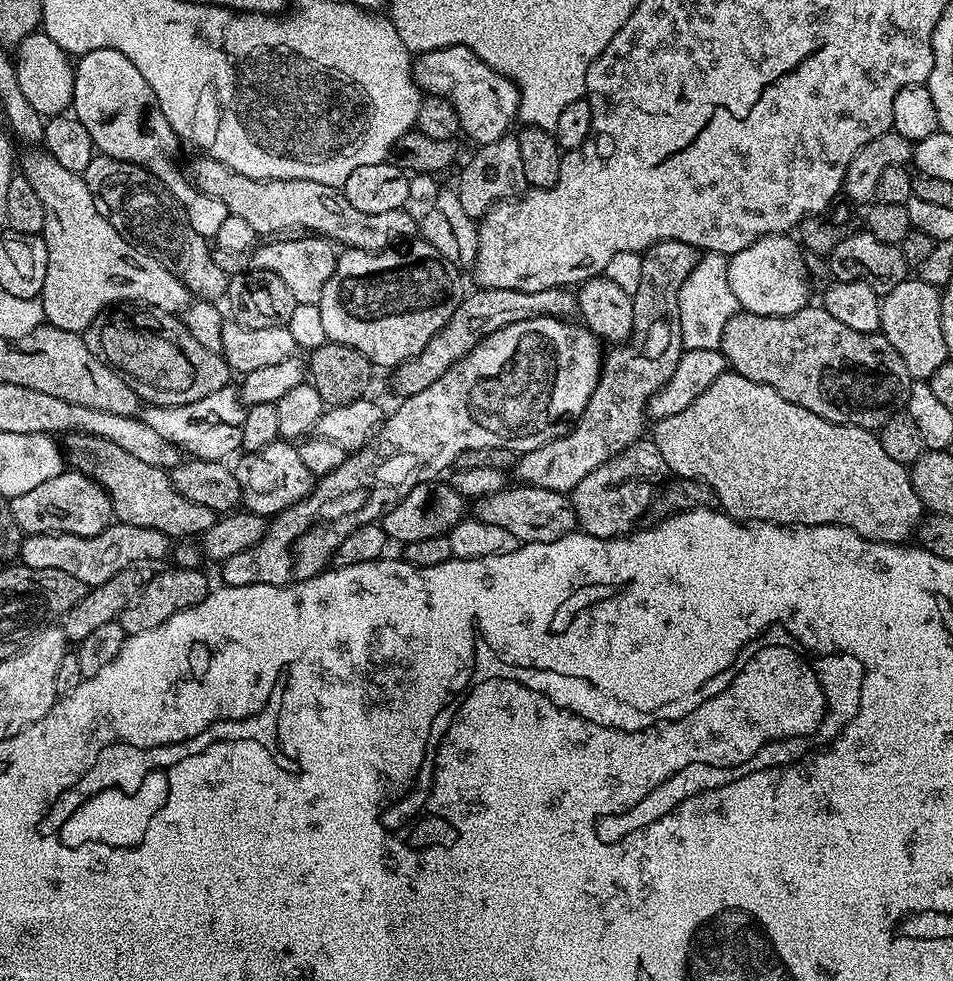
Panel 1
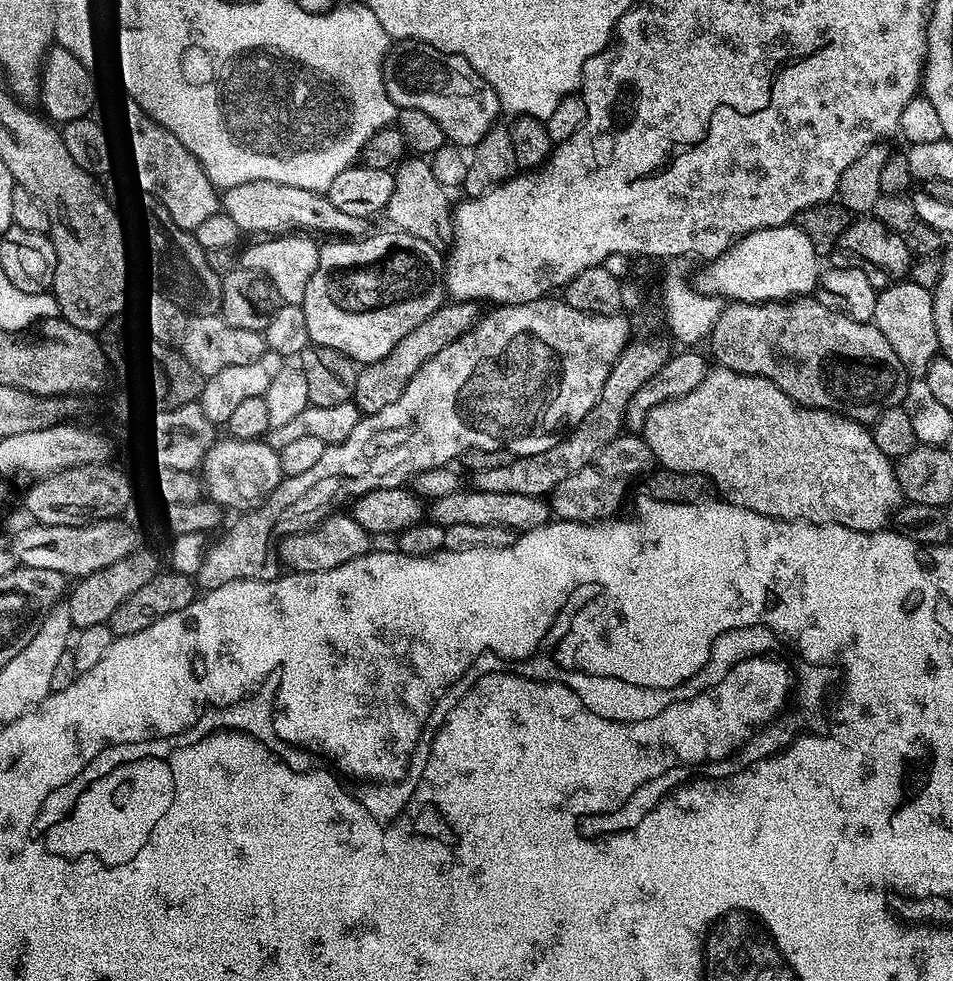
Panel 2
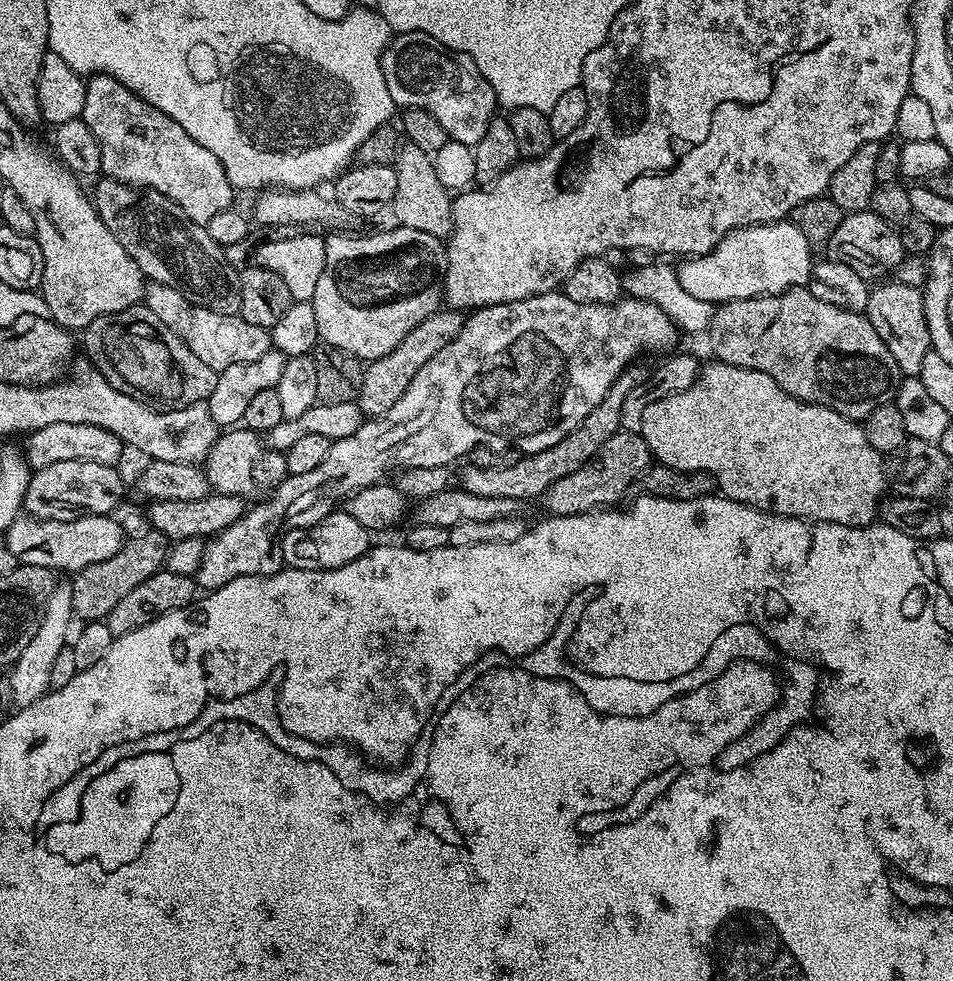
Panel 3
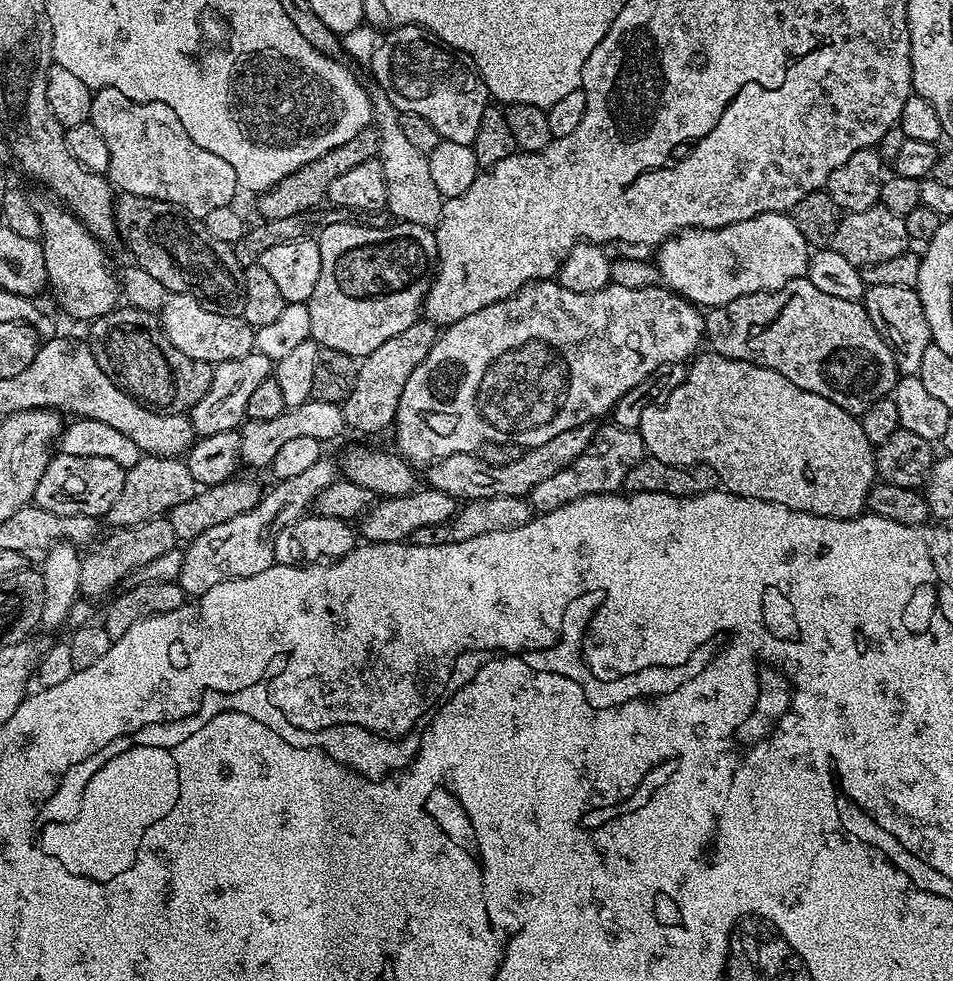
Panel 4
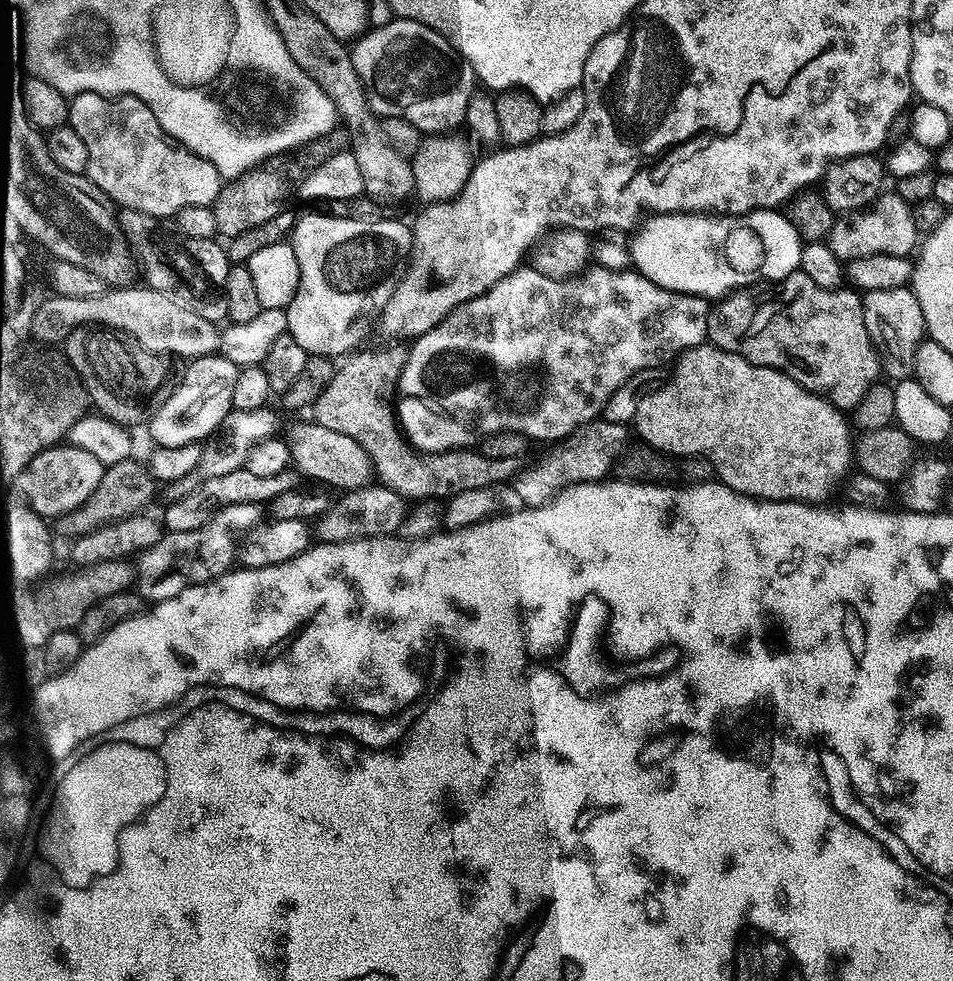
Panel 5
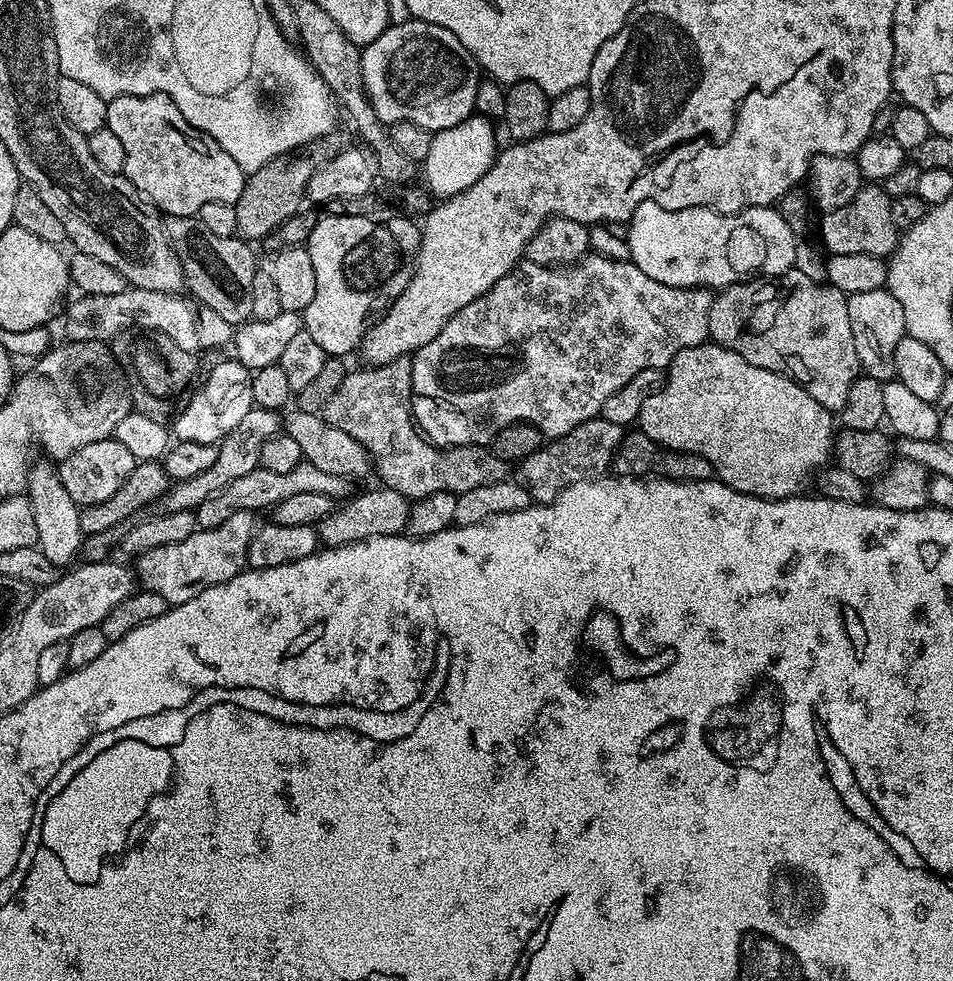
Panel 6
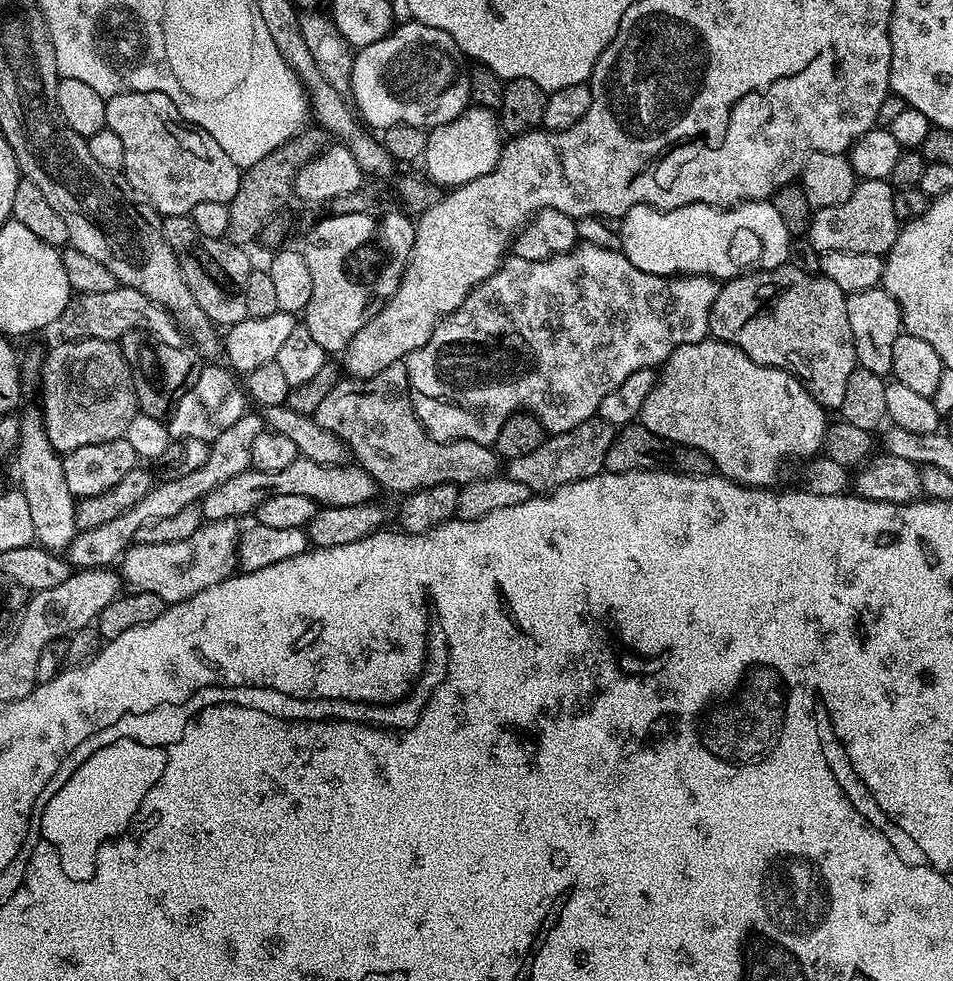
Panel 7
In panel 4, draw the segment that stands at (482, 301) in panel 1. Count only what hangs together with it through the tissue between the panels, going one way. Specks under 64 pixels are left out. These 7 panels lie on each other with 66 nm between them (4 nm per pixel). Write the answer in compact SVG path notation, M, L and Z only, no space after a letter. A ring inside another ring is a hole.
M421 320L406 327L398 336L383 339L377 350L372 351L360 363L358 381L342 407L345 423L364 434L376 434L395 423L402 390L410 374L426 358L439 334L437 325Z

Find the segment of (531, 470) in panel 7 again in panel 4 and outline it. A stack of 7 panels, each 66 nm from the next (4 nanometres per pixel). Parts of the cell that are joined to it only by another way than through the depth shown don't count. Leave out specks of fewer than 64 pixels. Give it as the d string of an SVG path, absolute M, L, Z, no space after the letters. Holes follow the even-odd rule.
M605 423L605 428L597 427L592 443L580 456L574 458L565 469L558 470L550 478L543 479L538 486L534 486L526 499L532 505L532 511L543 514L550 510L558 510L570 502L583 496L603 496L616 494L623 489L626 474L631 470L628 460L636 459L636 448L616 448L616 444L644 444L639 431L631 428L620 428L617 424Z

